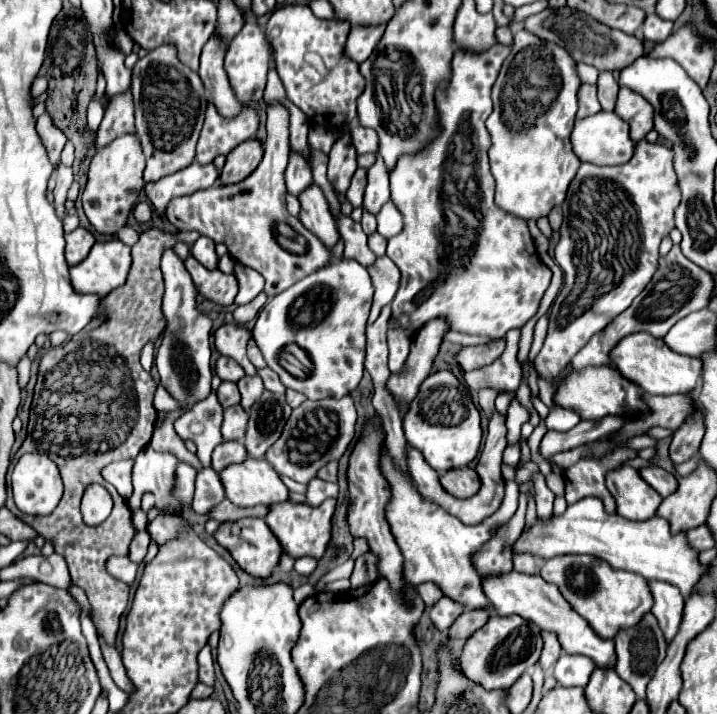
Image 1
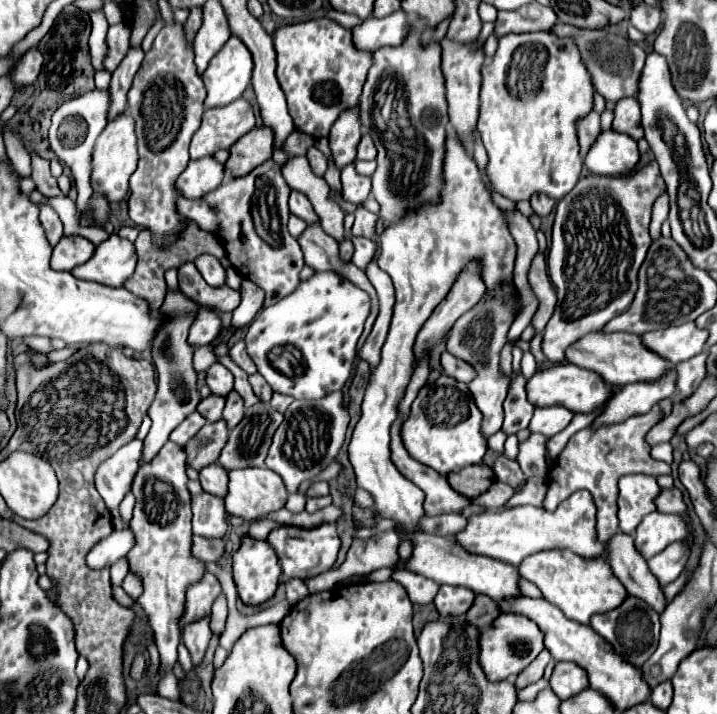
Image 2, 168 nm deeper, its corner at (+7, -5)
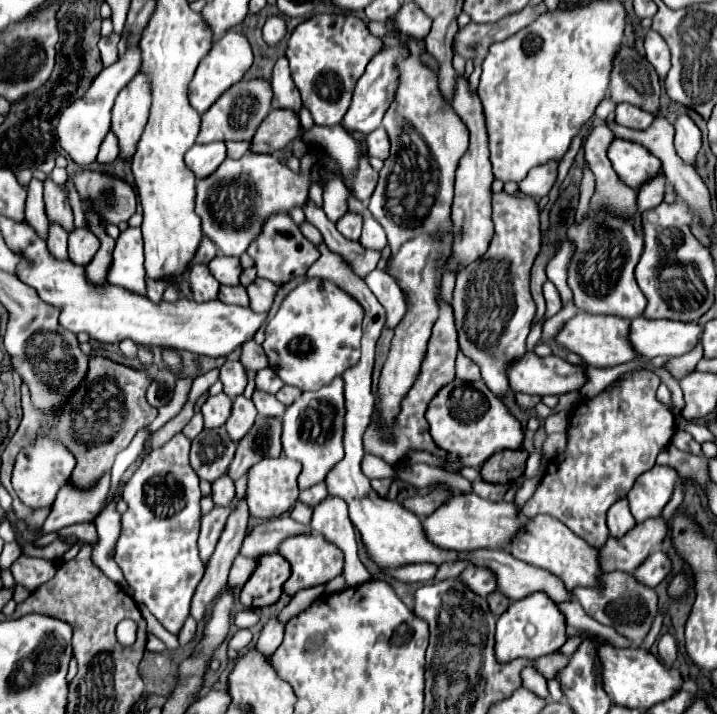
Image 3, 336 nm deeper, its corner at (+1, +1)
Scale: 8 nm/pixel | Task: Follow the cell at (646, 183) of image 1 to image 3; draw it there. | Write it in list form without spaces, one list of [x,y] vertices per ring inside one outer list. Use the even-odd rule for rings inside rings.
[[[585,214],[581,222],[575,222],[567,230],[567,238],[573,244],[573,258],[569,264],[569,288],[573,290],[573,304],[579,312],[587,314],[613,314],[621,318],[637,318],[645,310],[645,296],[635,282],[635,266],[639,254],[643,254],[643,234],[635,230],[633,218],[611,218],[611,214]]]

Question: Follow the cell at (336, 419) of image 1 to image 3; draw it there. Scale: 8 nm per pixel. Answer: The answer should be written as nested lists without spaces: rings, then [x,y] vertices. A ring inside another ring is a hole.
[[[335,378],[329,386],[317,392],[303,392],[283,414],[283,452],[287,458],[301,462],[299,490],[325,480],[327,472],[343,458],[343,422],[345,400],[343,380]]]

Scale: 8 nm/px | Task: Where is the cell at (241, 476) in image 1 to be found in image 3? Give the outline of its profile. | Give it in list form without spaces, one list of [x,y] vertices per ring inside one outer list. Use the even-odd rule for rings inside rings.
[[[283,454],[279,458],[263,458],[255,466],[251,466],[251,470],[247,472],[247,494],[245,494],[249,514],[255,518],[269,520],[291,510],[299,496],[299,488],[297,488],[299,472],[301,472],[301,464],[297,460],[285,458]]]

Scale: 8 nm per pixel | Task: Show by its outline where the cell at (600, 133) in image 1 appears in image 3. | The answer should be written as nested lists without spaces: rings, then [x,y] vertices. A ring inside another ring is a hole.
[[[615,138],[611,142],[607,156],[613,164],[613,170],[619,174],[619,178],[635,190],[645,180],[655,176],[661,168],[659,158],[655,158],[645,146],[623,138]]]

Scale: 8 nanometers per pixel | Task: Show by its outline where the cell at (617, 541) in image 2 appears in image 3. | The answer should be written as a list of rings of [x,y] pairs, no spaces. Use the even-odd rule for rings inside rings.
[[[619,500],[619,502],[615,502],[609,508],[609,512],[607,512],[607,526],[609,526],[609,532],[611,532],[613,538],[625,536],[635,524],[637,522],[635,522],[635,518],[629,512],[627,500]]]

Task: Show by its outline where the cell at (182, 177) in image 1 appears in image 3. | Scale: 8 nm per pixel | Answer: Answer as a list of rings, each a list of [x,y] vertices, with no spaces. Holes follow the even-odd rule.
[[[223,142],[195,144],[185,154],[185,164],[195,172],[197,178],[207,178],[207,174],[213,174],[225,158],[227,158],[227,154],[225,154]]]

